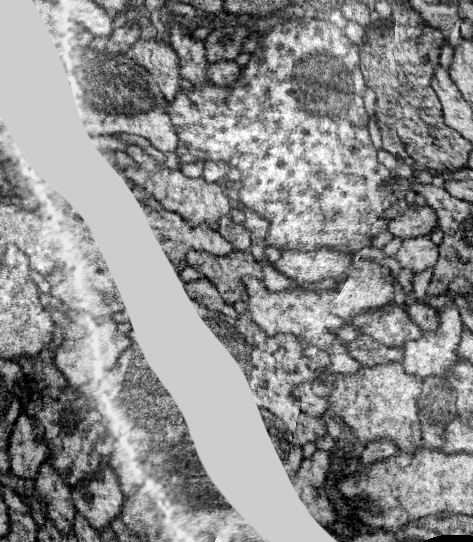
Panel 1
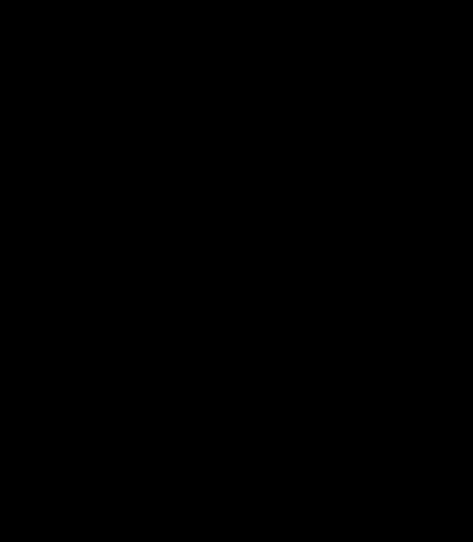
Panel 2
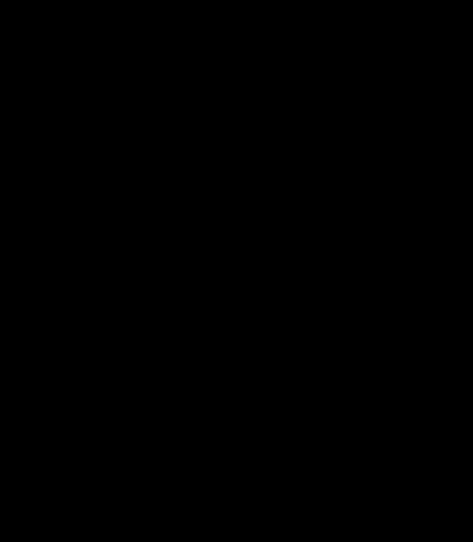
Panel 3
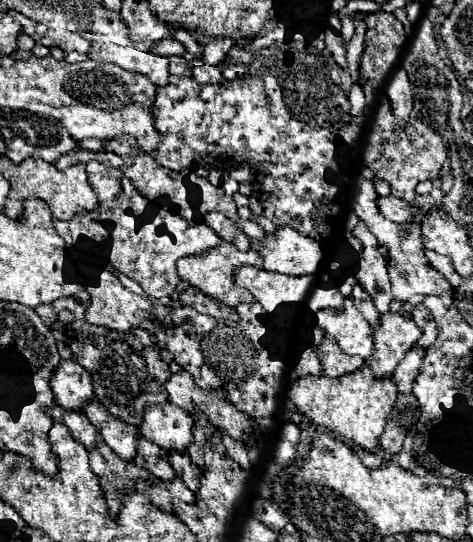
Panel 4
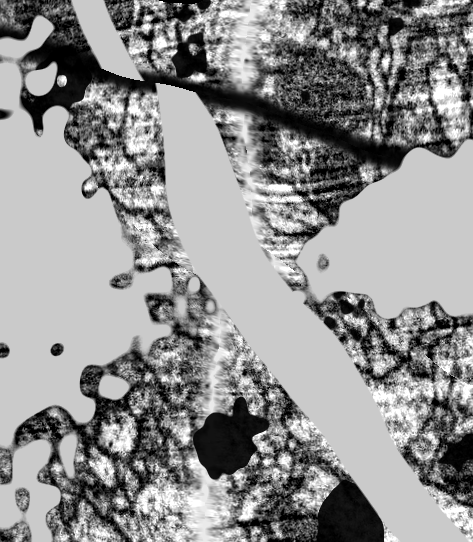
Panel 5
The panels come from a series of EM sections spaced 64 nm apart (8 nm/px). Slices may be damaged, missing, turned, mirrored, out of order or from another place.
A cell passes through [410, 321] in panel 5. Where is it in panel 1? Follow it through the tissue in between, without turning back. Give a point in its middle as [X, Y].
[435, 354]

